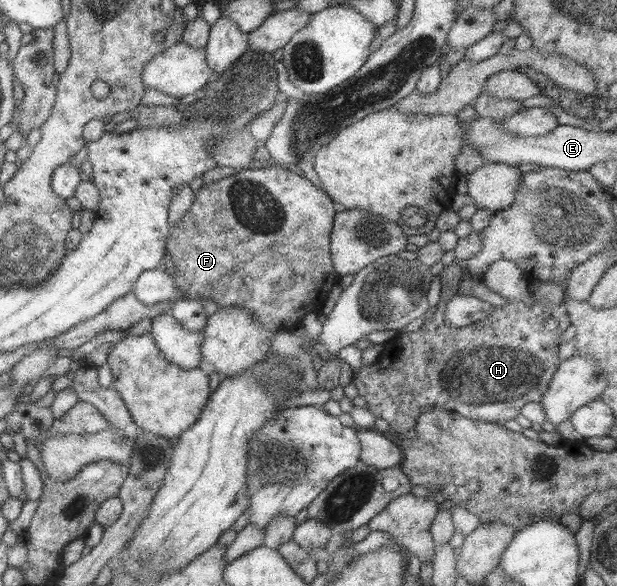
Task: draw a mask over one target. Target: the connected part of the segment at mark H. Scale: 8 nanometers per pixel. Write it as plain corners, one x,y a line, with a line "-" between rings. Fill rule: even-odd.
452,264
445,266
440,274
442,282
441,302
439,302
439,306
437,306
437,310
435,311
431,321
426,320
424,325
417,331
409,332
404,335
400,334
395,339
388,341
385,344
384,353
382,353
374,363
363,365
359,371
359,375
353,379
353,382
358,388
358,395
362,396
362,398
366,400
369,410
376,416
376,418
384,418
390,424
390,427
397,432
406,433
408,430
413,429
419,415
422,413
422,410
427,408
429,405
456,412
465,418
470,418
475,421
503,423
506,420
514,419
520,414
522,406
525,406
528,402
540,402
543,395
547,392
551,379
562,361
559,359
559,341
565,330
567,330
571,324
565,303
560,303
558,306
554,307
548,307
548,304
543,301
535,301
534,304
529,307
521,300
510,300
505,305
496,306
495,309
491,310
487,317
482,318
480,321
474,322
469,326
455,328
446,323
445,313
447,303
449,302
449,294
455,294
455,284
457,284
457,276
459,274
460,271
458,265
-
549,317
553,317
557,322
559,322
559,327
554,331
545,329
545,325
543,324
545,319

